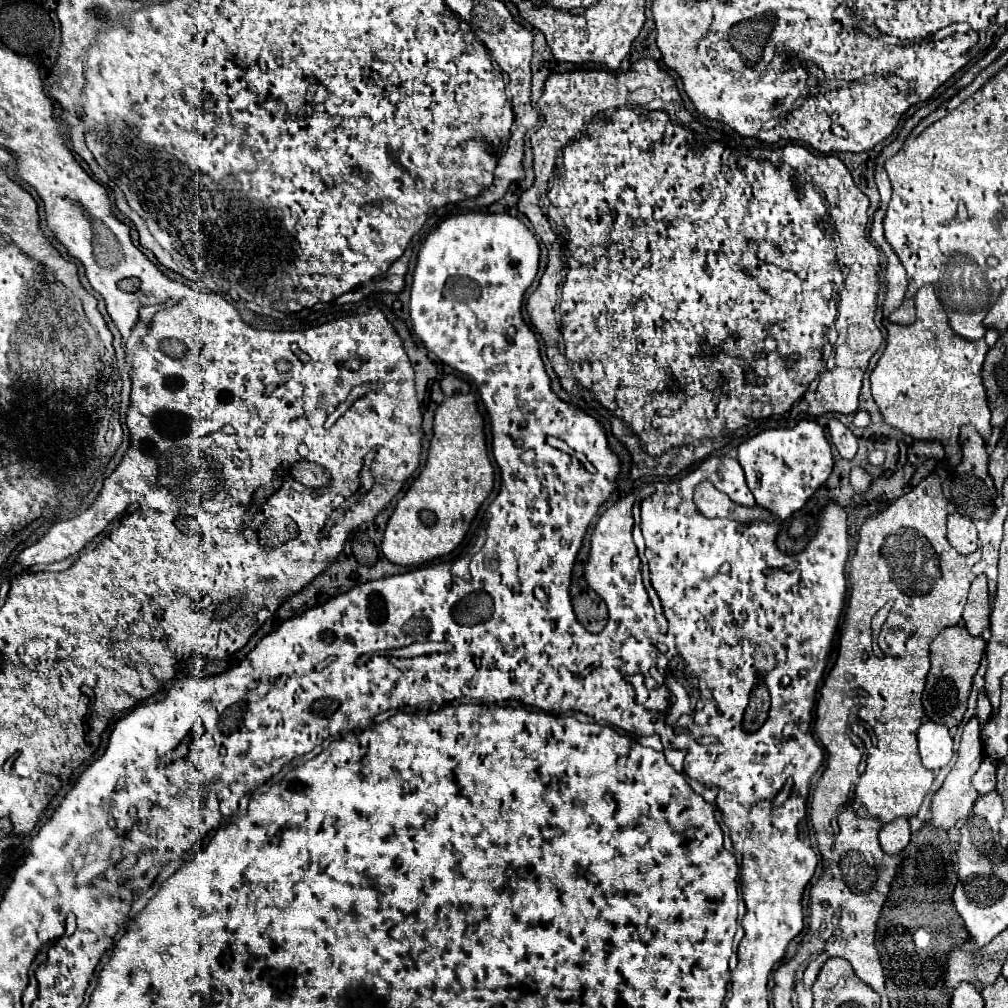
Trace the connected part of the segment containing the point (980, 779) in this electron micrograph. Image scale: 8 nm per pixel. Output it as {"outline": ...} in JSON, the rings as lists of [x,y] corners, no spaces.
{"outline":[[[985,756],[977,774],[973,776],[973,786],[981,796],[985,796],[995,790],[995,784],[997,784],[997,766],[995,762],[991,762],[991,758]]]}

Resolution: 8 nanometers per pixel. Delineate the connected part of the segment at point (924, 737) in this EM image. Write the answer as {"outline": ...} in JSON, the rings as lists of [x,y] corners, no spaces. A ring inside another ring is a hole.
{"outline":[[[923,722],[917,730],[921,762],[929,770],[939,770],[949,764],[953,756],[953,738],[949,728],[937,722]]]}

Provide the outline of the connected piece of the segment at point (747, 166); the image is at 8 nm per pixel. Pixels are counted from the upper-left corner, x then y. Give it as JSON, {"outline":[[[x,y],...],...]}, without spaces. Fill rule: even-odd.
{"outline":[[[639,60],[639,62],[635,62],[635,64],[633,64],[633,66],[631,66],[631,68],[629,68],[629,70],[627,70],[627,72],[625,72],[625,74],[611,74],[611,72],[605,72],[605,70],[573,70],[573,72],[557,72],[557,74],[551,74],[551,76],[549,76],[549,78],[547,78],[547,82],[545,82],[545,88],[543,88],[543,96],[541,96],[541,98],[539,98],[539,110],[541,110],[541,114],[543,114],[543,124],[541,124],[541,128],[539,128],[539,130],[537,130],[537,132],[535,132],[535,134],[531,134],[531,146],[533,146],[533,170],[535,170],[535,182],[533,182],[533,186],[531,186],[531,188],[527,188],[527,190],[525,190],[525,192],[523,192],[523,194],[521,194],[521,198],[519,198],[519,204],[517,204],[517,208],[519,208],[519,212],[523,212],[523,214],[525,214],[525,216],[527,216],[527,218],[529,218],[529,220],[531,220],[531,224],[533,224],[533,228],[535,228],[535,232],[537,232],[537,234],[539,234],[539,236],[541,236],[541,240],[543,240],[543,244],[545,244],[545,246],[547,246],[547,250],[549,250],[549,262],[547,262],[547,268],[545,268],[545,272],[543,272],[543,276],[541,276],[541,282],[539,282],[539,286],[537,286],[537,290],[535,290],[535,292],[533,292],[533,294],[531,294],[531,296],[529,296],[529,300],[527,300],[527,312],[529,312],[529,318],[531,318],[531,324],[533,324],[533,326],[535,326],[535,330],[537,330],[537,332],[539,332],[539,334],[541,334],[541,338],[543,338],[543,340],[545,340],[545,324],[555,324],[555,316],[556,316],[556,318],[558,318],[558,319],[560,319],[560,325],[561,325],[561,330],[563,330],[563,344],[565,344],[565,356],[567,356],[567,358],[565,358],[565,356],[563,356],[563,354],[561,354],[561,350],[559,350],[559,344],[557,344],[557,342],[545,342],[545,346],[547,346],[547,352],[549,352],[549,360],[551,360],[551,364],[553,364],[553,370],[555,370],[555,372],[557,372],[557,376],[559,376],[559,380],[561,380],[561,386],[563,386],[563,388],[565,388],[565,390],[567,390],[567,392],[571,392],[571,394],[575,394],[575,392],[581,392],[581,388],[579,388],[579,384],[581,384],[581,386],[585,386],[585,388],[589,388],[589,390],[591,390],[591,392],[593,392],[593,396],[595,396],[595,400],[599,400],[599,402],[601,402],[601,404],[603,404],[603,406],[605,406],[605,408],[607,408],[607,410],[611,410],[611,412],[613,412],[613,414],[615,414],[615,416],[617,416],[617,418],[615,418],[615,416],[611,416],[611,424],[613,424],[613,434],[615,434],[615,436],[617,436],[617,438],[619,438],[619,440],[621,440],[621,442],[623,442],[623,444],[625,444],[625,446],[627,446],[627,450],[629,450],[629,452],[631,452],[631,456],[633,456],[633,468],[631,468],[631,472],[629,472],[629,478],[631,478],[631,480],[637,480],[637,478],[643,478],[643,476],[659,476],[659,474],[667,474],[667,476],[673,476],[673,474],[679,474],[679,472],[681,472],[681,470],[683,470],[683,468],[687,468],[687,466],[691,466],[691,464],[693,464],[693,462],[699,462],[699,460],[701,460],[701,458],[705,458],[705,456],[707,456],[707,454],[709,454],[709,452],[711,452],[711,450],[713,450],[713,448],[715,448],[715,444],[711,444],[711,442],[699,442],[699,444],[691,444],[691,442],[695,442],[695,440],[703,440],[703,438],[715,438],[715,436],[719,436],[719,434],[727,434],[727,432],[735,432],[735,430],[737,430],[737,428],[741,428],[741,426],[745,426],[745,424],[747,424],[747,422],[749,422],[749,420],[759,420],[759,418],[769,418],[769,416],[773,416],[773,414],[783,414],[783,412],[785,412],[785,410],[789,410],[789,408],[791,408],[791,406],[793,406],[793,404],[795,404],[795,402],[797,402],[797,400],[799,400],[799,398],[801,398],[801,396],[802,396],[802,397],[805,397],[805,398],[803,398],[803,399],[802,399],[802,400],[800,400],[800,401],[799,401],[799,402],[797,402],[797,403],[796,403],[796,404],[795,404],[795,405],[794,405],[794,406],[793,406],[793,407],[792,407],[792,408],[791,408],[791,410],[790,410],[790,412],[789,412],[789,414],[790,414],[790,415],[789,415],[789,419],[795,419],[795,418],[796,418],[796,417],[797,417],[797,416],[799,416],[799,415],[800,415],[800,414],[802,414],[802,413],[804,413],[804,414],[806,414],[806,413],[807,413],[807,414],[809,414],[809,415],[810,415],[810,416],[813,416],[813,417],[815,417],[815,418],[816,418],[816,417],[819,417],[819,416],[821,416],[821,414],[827,414],[827,412],[841,412],[841,414],[853,414],[853,412],[855,412],[855,410],[857,410],[857,404],[859,404],[859,392],[861,392],[861,382],[863,382],[863,376],[865,376],[865,370],[867,370],[867,362],[869,362],[869,358],[871,358],[871,356],[873,356],[873,354],[875,354],[875,352],[877,352],[877,350],[879,350],[879,346],[881,346],[881,342],[883,342],[883,336],[881,336],[881,332],[879,332],[879,328],[877,328],[877,326],[875,326],[875,320],[873,320],[873,316],[875,316],[875,298],[877,298],[877,292],[879,292],[879,280],[877,280],[877,274],[875,274],[875,272],[877,272],[877,266],[879,266],[879,250],[877,250],[877,248],[875,248],[875,246],[873,246],[873,244],[871,244],[871,242],[869,242],[869,240],[867,240],[867,236],[865,236],[865,228],[867,228],[867,214],[865,214],[865,212],[867,212],[867,208],[869,208],[869,198],[867,198],[867,196],[865,196],[865,194],[863,194],[863,192],[861,192],[861,190],[859,190],[859,188],[857,188],[857,186],[855,186],[855,182],[853,182],[853,178],[851,178],[851,174],[849,174],[849,170],[847,170],[847,168],[845,168],[845,164],[843,164],[843,162],[841,162],[841,160],[839,160],[839,158],[835,158],[835,156],[828,156],[828,155],[823,155],[823,156],[821,156],[821,155],[814,155],[814,154],[812,154],[812,153],[811,153],[811,152],[809,152],[809,151],[808,151],[808,150],[807,150],[807,149],[805,149],[805,148],[804,148],[804,147],[802,147],[802,146],[800,146],[800,145],[797,145],[797,144],[791,144],[791,143],[789,143],[789,144],[788,144],[788,145],[786,145],[786,146],[785,146],[785,148],[781,148],[781,150],[761,150],[761,152],[759,152],[759,154],[751,154],[751,156],[749,156],[749,152],[747,152],[747,156],[743,156],[743,154],[741,154],[741,152],[739,152],[739,150],[735,150],[735,148],[729,148],[729,146],[727,146],[727,144],[725,144],[725,142],[723,142],[723,140],[713,140],[713,138],[711,138],[711,136],[709,136],[709,134],[707,134],[707,130],[705,130],[705,128],[703,128],[703,130],[693,130],[693,128],[692,128],[692,127],[691,127],[691,126],[690,126],[690,125],[689,125],[689,126],[679,126],[679,124],[689,124],[689,122],[691,122],[691,120],[692,120],[692,122],[693,122],[693,121],[694,121],[694,116],[693,116],[693,115],[692,115],[692,117],[693,117],[693,118],[691,118],[691,116],[689,116],[689,114],[687,114],[687,112],[685,112],[685,108],[683,108],[683,102],[681,102],[681,96],[679,96],[679,92],[677,92],[677,86],[675,86],[675,80],[673,80],[673,78],[671,78],[671,76],[669,76],[669,72],[667,72],[667,70],[665,70],[665,68],[661,68],[661,66],[659,66],[659,64],[657,64],[657,62],[655,62],[655,60]],[[561,154],[563,154],[563,164],[561,164],[561,166],[559,166],[559,168],[557,168],[557,158],[559,158],[559,156],[561,156]],[[543,196],[545,196],[545,200],[547,200],[547,206],[545,206],[545,210],[547,210],[547,216],[549,216],[549,218],[551,218],[551,222],[555,222],[555,232],[557,232],[557,234],[559,234],[559,236],[561,236],[561,238],[563,238],[563,248],[561,248],[561,244],[559,244],[559,238],[557,238],[557,234],[555,234],[555,232],[553,232],[553,228],[551,228],[551,224],[549,224],[549,220],[547,220],[547,216],[545,216],[545,214],[543,214],[543,210],[541,210],[541,204],[539,204],[539,200],[541,200],[541,198],[543,198]],[[559,282],[561,282],[561,283],[560,283],[560,284],[563,284],[563,296],[561,296],[561,300],[560,300],[560,303],[561,303],[561,302],[563,302],[563,304],[560,304],[560,303],[559,303],[559,305],[558,305],[558,306],[556,306],[556,305],[557,305],[557,302],[558,302],[558,289],[557,289],[557,286],[559,286]],[[817,376],[819,376],[819,385],[818,385],[818,387],[817,387],[817,389],[816,389],[816,390],[815,390],[815,391],[814,391],[814,392],[809,392],[809,391],[807,391],[807,392],[806,392],[806,393],[805,393],[805,390],[807,390],[807,386],[809,386],[809,384],[811,384],[811,382],[813,382],[813,380],[815,380],[815,378],[817,378]]]}

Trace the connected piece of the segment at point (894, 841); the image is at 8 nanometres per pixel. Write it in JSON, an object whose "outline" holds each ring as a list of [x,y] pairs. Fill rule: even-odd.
{"outline":[[[895,818],[891,824],[885,824],[879,832],[879,842],[883,852],[887,854],[899,854],[909,844],[909,822],[907,818]]]}

